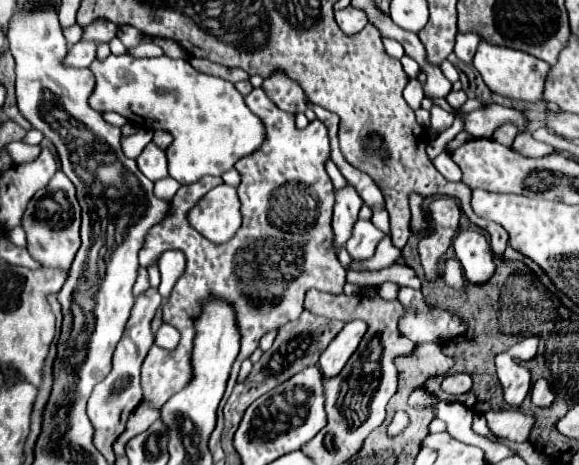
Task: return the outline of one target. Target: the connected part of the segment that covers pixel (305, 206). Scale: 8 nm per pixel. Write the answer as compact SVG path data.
M257 87L253 89L247 97L247 107L261 117L261 121L267 127L267 145L263 145L263 149L259 149L259 153L251 153L251 157L243 157L235 163L235 169L239 171L241 182L238 186L238 197L241 201L241 215L243 215L243 223L239 227L239 231L235 233L235 237L231 241L227 241L225 245L189 245L191 237L189 237L189 223L187 223L187 211L195 206L195 203L213 187L217 187L219 183L223 183L221 177L203 177L197 183L183 185L177 195L171 199L171 209L169 215L163 217L163 221L159 225L153 225L145 237L145 245L139 251L139 261L141 265L151 265L163 251L167 249L181 249L187 257L187 267L185 273L177 279L175 287L171 289L169 299L163 303L163 321L173 325L179 333L181 333L181 341L179 345L169 351L163 347L151 347L145 363L141 367L141 387L143 387L143 401L141 403L151 403L153 407L161 407L171 395L177 393L177 389L181 389L189 379L191 379L191 365L189 365L189 353L191 353L191 339L193 339L193 321L201 311L201 303L207 295L219 295L229 299L235 305L237 311L237 321L239 321L239 329L241 329L241 346L239 355L235 359L229 383L227 383L227 391L225 397L221 401L221 407L225 403L225 399L231 395L231 389L237 381L237 373L239 367L243 363L243 359L247 359L259 345L259 339L271 331L271 329L279 329L281 325L295 321L301 311L303 311L303 297L305 291L315 287L319 291L327 291L333 295L343 293L343 285L345 285L345 269L341 267L337 253L333 253L333 231L331 231L331 179L325 171L325 161L329 157L329 137L327 137L327 129L321 121L313 121L309 123L305 129L297 129L295 127L295 115L281 111L273 101L269 101L267 93Z

